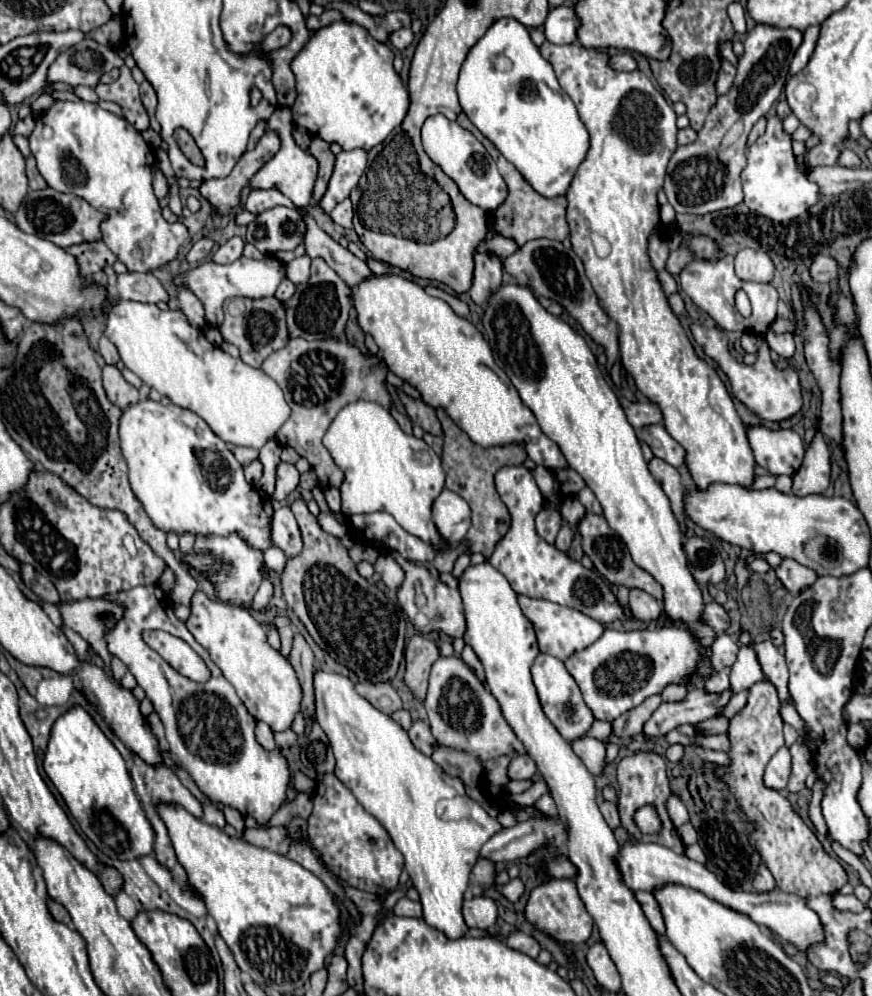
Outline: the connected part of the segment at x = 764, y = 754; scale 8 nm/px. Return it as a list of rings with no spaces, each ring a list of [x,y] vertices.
[[[759,681],[749,689],[747,705],[731,719],[729,739],[731,739],[731,765],[721,767],[721,779],[731,787],[735,799],[747,813],[749,821],[757,825],[751,835],[751,843],[759,847],[763,863],[775,877],[775,883],[781,891],[793,893],[799,897],[831,893],[835,895],[845,883],[847,873],[837,859],[829,857],[815,833],[803,823],[803,819],[791,809],[789,801],[781,797],[775,789],[763,785],[763,769],[769,759],[783,747],[783,721],[779,717],[779,697],[777,689],[769,681]]]

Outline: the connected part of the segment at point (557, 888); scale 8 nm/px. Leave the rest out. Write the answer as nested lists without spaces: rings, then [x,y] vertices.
[[[553,879],[551,883],[535,887],[529,895],[525,917],[535,929],[553,937],[559,943],[583,943],[589,939],[593,929],[593,917],[587,913],[583,901],[579,899],[577,887],[571,879]]]

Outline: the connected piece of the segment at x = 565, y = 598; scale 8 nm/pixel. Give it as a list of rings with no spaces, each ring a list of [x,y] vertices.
[[[523,465],[501,467],[495,475],[495,487],[501,501],[511,513],[511,529],[497,543],[489,563],[501,571],[517,595],[527,595],[531,599],[547,599],[559,605],[573,607],[599,623],[611,623],[615,619],[627,619],[619,607],[609,583],[597,573],[585,569],[579,561],[571,561],[565,553],[557,551],[555,545],[545,543],[535,531],[535,515],[543,509],[543,495],[533,479],[533,473]]]

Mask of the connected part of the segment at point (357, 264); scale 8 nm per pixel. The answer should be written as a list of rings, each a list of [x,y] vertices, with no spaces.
[[[301,213],[301,215],[307,225],[305,249],[311,259],[315,259],[315,257],[325,259],[327,265],[331,269],[335,269],[335,273],[349,287],[355,287],[355,283],[359,283],[359,279],[365,279],[367,275],[371,275],[365,261],[357,259],[353,253],[349,253],[345,247],[341,247],[337,241],[333,241],[323,229],[319,229],[311,213]]]

